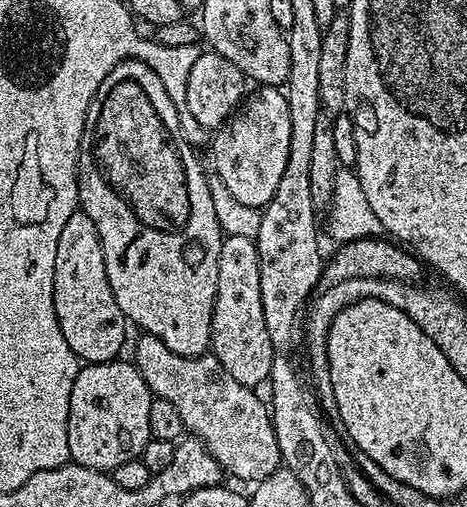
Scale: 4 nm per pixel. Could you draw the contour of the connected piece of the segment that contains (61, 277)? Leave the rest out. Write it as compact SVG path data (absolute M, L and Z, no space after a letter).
M76 212L68 223L60 230L60 240L56 242L56 267L54 268L54 306L56 319L60 323L60 331L64 331L64 339L68 347L72 347L79 362L99 365L105 361L115 360L126 341L128 322L116 303L116 295L112 295L112 287L108 283L108 271L104 267L104 251L100 247L100 234L96 232L96 223L88 219L84 212Z

